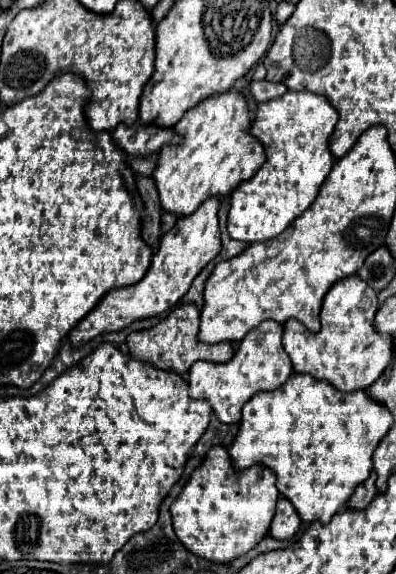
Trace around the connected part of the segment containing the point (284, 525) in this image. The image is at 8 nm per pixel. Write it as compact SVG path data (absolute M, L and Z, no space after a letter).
M280 497L278 507L276 507L276 515L274 515L272 525L270 525L270 535L276 541L288 541L298 533L300 523L302 521L300 521L296 509L292 509L292 503L286 501L284 497Z

